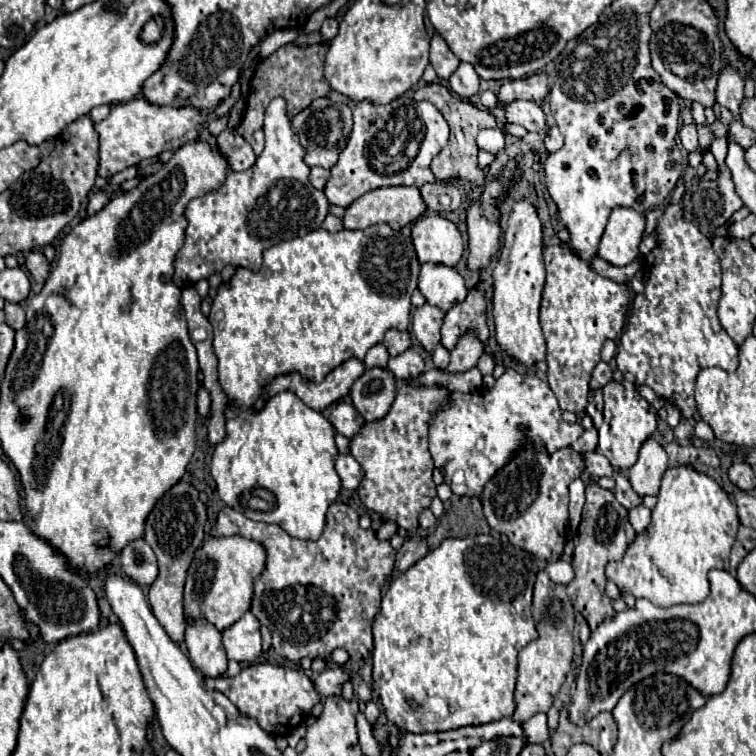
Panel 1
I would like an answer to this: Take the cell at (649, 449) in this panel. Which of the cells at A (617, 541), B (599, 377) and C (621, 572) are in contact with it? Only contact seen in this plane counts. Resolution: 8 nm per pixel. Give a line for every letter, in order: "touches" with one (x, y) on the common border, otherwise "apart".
A: apart
B: apart
C: touches (661, 480)

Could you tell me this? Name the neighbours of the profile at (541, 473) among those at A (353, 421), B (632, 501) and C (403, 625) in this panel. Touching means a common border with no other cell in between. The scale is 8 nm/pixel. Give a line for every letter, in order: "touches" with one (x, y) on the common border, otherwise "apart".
A: apart
B: apart
C: touches (512, 543)

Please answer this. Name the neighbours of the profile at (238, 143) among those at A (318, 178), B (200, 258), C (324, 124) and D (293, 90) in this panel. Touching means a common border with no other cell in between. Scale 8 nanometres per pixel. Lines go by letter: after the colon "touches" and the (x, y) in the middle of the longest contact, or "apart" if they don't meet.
A: apart
B: touches (244, 169)
C: apart
D: touches (241, 136)

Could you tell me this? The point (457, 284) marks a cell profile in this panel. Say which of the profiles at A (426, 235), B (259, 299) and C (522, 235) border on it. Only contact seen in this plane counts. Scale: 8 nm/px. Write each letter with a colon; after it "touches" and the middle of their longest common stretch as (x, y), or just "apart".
A: touches (438, 263)
B: touches (418, 276)
C: apart

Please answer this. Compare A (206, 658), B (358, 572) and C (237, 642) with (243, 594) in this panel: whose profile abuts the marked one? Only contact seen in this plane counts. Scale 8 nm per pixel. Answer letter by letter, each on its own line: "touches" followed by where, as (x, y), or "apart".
A: touches (207, 621)
B: touches (264, 550)
C: touches (235, 621)

